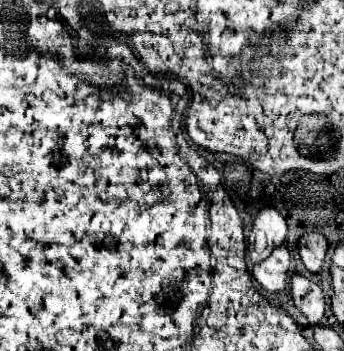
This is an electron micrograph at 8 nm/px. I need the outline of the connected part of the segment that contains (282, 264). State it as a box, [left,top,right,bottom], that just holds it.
[252,244,290,292]

